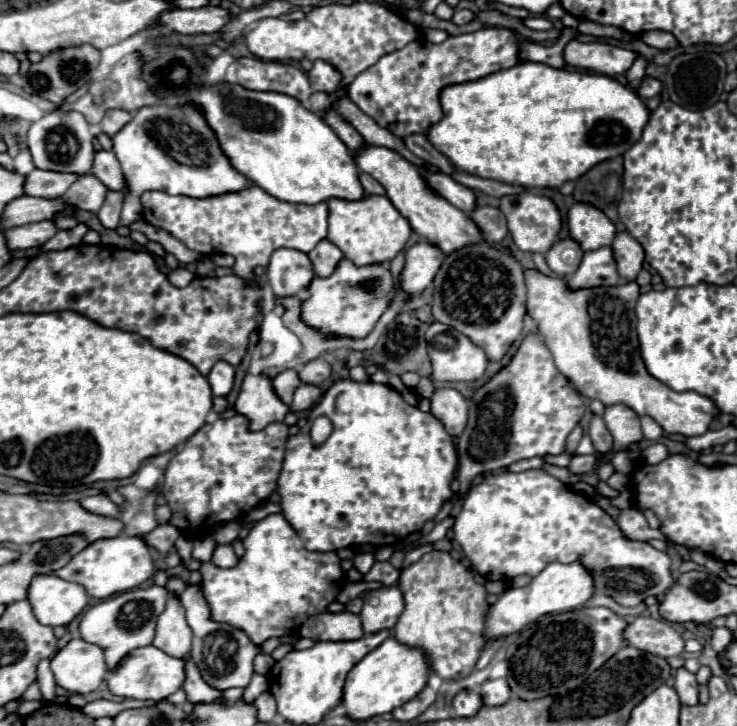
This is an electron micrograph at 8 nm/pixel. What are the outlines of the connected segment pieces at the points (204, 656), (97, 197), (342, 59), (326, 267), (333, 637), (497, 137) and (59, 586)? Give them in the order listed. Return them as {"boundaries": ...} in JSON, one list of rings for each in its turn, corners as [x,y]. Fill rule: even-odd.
{"boundaries":[[[[188,585],[186,591],[180,595],[180,601],[186,609],[186,621],[194,631],[190,657],[198,665],[198,669],[202,671],[202,677],[208,683],[214,683],[214,687],[218,687],[222,691],[230,689],[230,687],[248,687],[252,673],[254,673],[252,661],[258,655],[258,647],[252,645],[252,641],[240,645],[238,639],[234,639],[234,637],[248,637],[244,631],[210,619],[210,607],[208,607],[204,593],[198,585]]],[[[82,175],[78,179],[78,191],[70,193],[68,199],[74,207],[98,213],[98,209],[102,207],[104,199],[106,199],[108,189],[94,177],[94,175]]],[[[354,3],[354,5],[324,5],[314,7],[300,21],[286,21],[280,17],[266,17],[246,33],[246,45],[250,53],[264,61],[288,61],[288,59],[322,59],[338,67],[342,73],[342,87],[348,87],[358,73],[374,65],[382,55],[402,49],[406,43],[418,37],[418,29],[406,21],[406,17],[378,3]]],[[[322,239],[310,253],[308,253],[310,261],[312,261],[312,267],[314,267],[314,273],[318,277],[328,277],[334,273],[336,265],[340,263],[340,259],[344,257],[344,253],[334,245],[330,243],[328,239]]],[[[348,611],[318,613],[300,625],[300,637],[312,641],[352,641],[364,635],[360,617]]],[[[520,61],[510,69],[496,71],[476,81],[448,85],[440,91],[444,117],[430,125],[426,139],[448,161],[466,173],[510,183],[518,187],[554,187],[574,181],[602,159],[626,153],[640,137],[650,119],[650,109],[636,91],[608,75],[556,69],[544,63]]],[[[36,575],[28,585],[28,603],[42,625],[68,625],[88,603],[84,587],[56,575]]]]}

